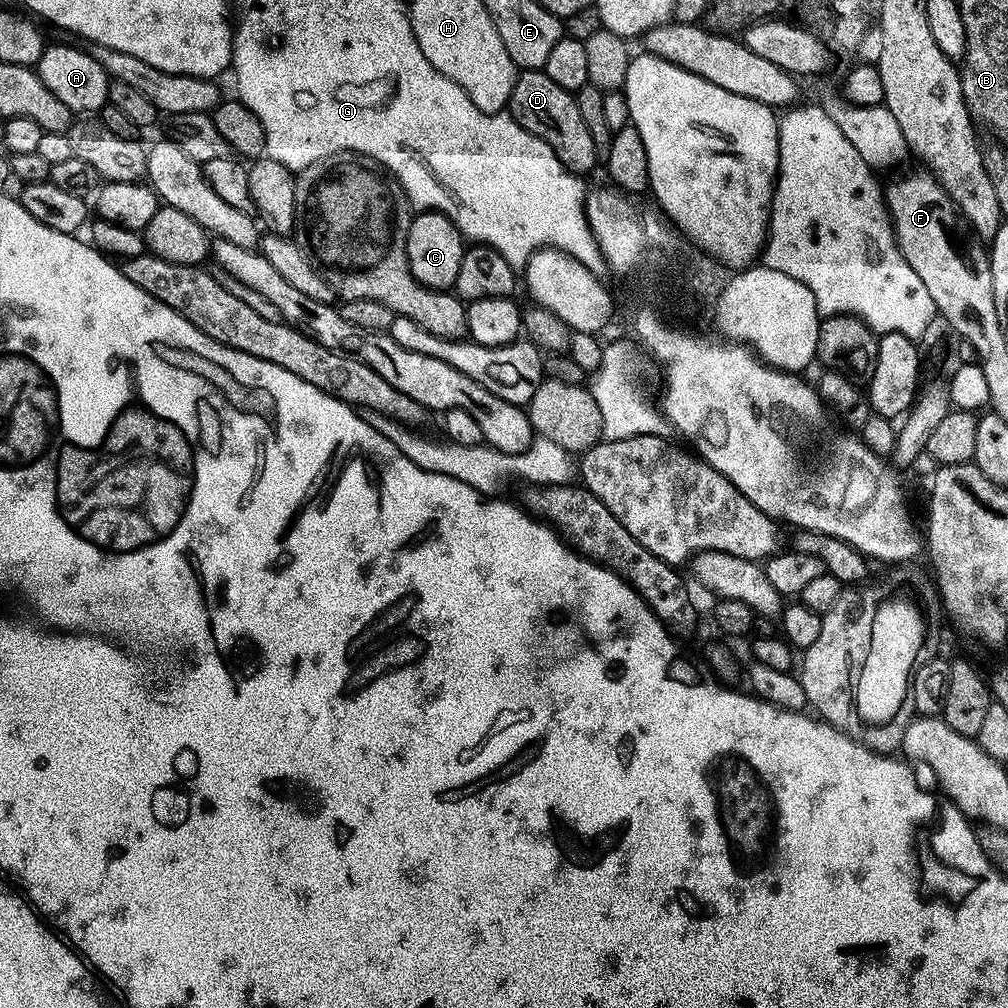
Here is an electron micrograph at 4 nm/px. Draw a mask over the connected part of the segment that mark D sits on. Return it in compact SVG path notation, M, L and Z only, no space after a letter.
M524 70L517 75L507 111L518 122L518 126L542 138L542 142L554 150L562 166L569 172L585 174L592 167L597 167L594 138L590 138L590 130L582 118L582 110L578 110L575 95L562 90L562 86L553 82L543 70Z

